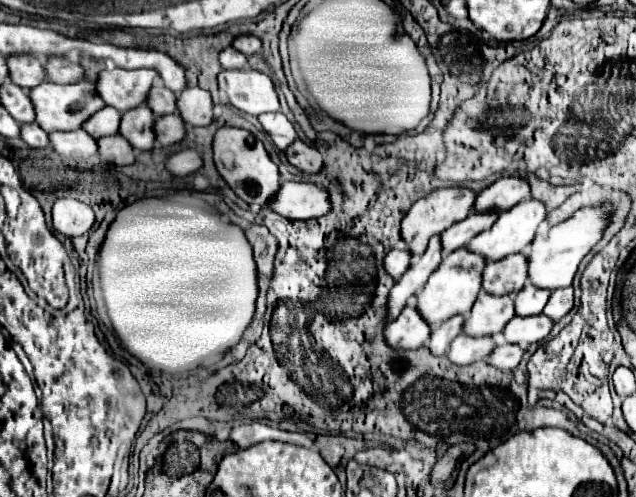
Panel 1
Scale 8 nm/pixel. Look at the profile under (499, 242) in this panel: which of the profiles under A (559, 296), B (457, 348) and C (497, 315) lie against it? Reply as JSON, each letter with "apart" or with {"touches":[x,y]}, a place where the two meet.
{"A":"apart","B":"apart","C":"apart"}

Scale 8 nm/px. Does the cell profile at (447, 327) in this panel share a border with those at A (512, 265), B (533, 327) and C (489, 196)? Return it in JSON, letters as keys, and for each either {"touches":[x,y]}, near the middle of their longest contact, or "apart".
{"A":"apart","B":"apart","C":"apart"}

